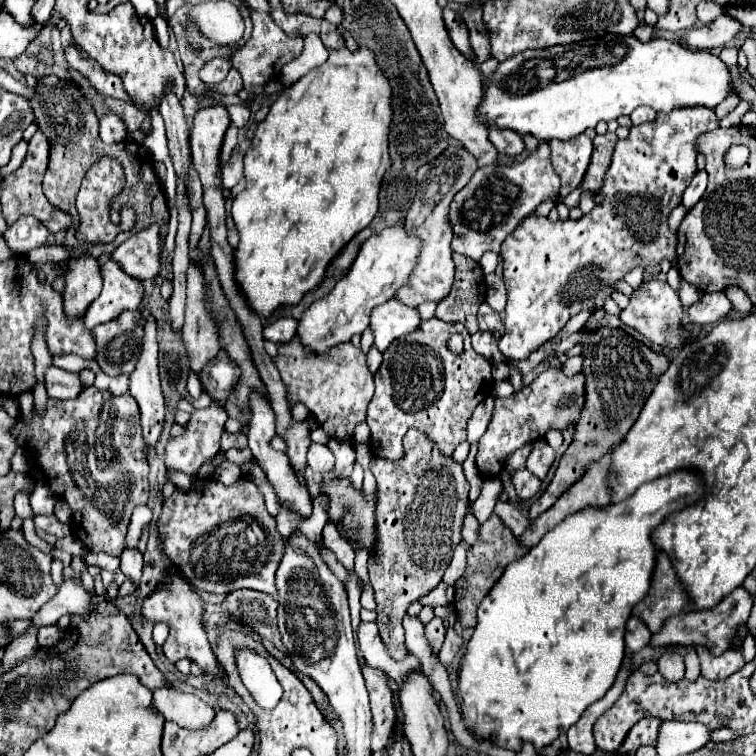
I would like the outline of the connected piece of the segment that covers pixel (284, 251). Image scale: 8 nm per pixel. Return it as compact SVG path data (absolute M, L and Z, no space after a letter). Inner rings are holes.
M329 48L329 58L323 66L319 66L309 76L303 76L295 84L285 88L283 94L271 104L271 110L269 110L267 118L257 126L255 136L253 136L253 144L245 154L247 186L233 200L233 208L231 208L235 226L237 226L239 236L241 236L239 246L235 250L235 266L237 266L235 278L237 278L239 286L243 288L243 294L247 296L247 302L251 304L251 308L257 314L269 316L281 304L297 304L303 298L305 292L313 290L323 280L325 268L337 256L337 252L359 230L369 226L369 222L375 218L377 204L379 204L381 180L383 180L383 174L387 172L387 168L391 168L389 132L391 132L391 84L387 84L387 76L383 76L383 72L379 72L379 66L375 64L375 56L371 56L371 52L367 52L367 48L357 48L353 52L347 50L347 48L339 48L339 50Z

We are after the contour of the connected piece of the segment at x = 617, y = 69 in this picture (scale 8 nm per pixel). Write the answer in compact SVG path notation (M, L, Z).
M601 36L575 44L557 44L543 50L525 50L511 60L499 64L497 72L485 80L485 96L481 116L487 124L511 128L519 134L533 134L539 140L569 140L587 128L595 128L599 120L615 120L621 114L631 114L639 106L651 106L655 112L673 112L677 108L705 106L715 108L727 96L735 94L733 76L725 62L711 52L691 52L677 42L655 38L639 42L635 36Z

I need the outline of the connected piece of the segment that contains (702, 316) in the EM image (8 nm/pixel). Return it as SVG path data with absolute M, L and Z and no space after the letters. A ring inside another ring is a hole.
M711 292L711 294L703 294L695 304L691 304L687 308L687 314L691 322L703 326L723 320L729 314L729 310L731 310L731 302L727 300L727 296L723 292Z

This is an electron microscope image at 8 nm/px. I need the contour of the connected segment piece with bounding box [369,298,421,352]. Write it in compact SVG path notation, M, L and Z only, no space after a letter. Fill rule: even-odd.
M387 300L385 304L377 306L375 312L371 312L371 330L375 334L375 346L385 352L389 344L403 336L411 334L415 328L419 328L421 316L415 306L399 304L399 300Z

